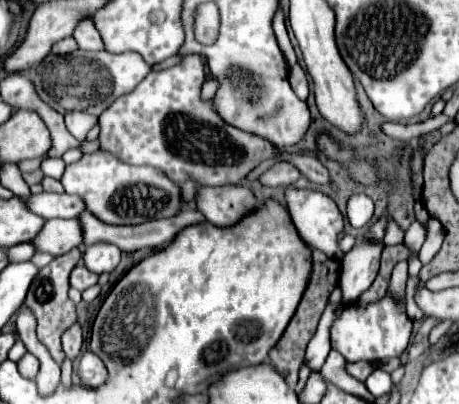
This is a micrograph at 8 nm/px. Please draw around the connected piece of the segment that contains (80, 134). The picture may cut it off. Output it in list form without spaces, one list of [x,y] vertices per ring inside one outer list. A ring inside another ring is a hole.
[[[82,111],[66,113],[64,119],[66,119],[68,131],[70,131],[78,141],[84,141],[86,135],[88,135],[88,131],[98,123],[98,117],[96,117],[96,115],[88,115],[88,113],[82,113]]]

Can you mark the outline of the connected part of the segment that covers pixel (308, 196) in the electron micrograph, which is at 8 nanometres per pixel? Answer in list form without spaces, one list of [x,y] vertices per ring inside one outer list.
[[[294,187],[286,189],[286,201],[288,201],[288,211],[290,211],[290,217],[292,217],[292,223],[296,225],[300,237],[310,247],[324,251],[328,257],[342,259],[344,253],[338,249],[338,235],[344,229],[344,219],[342,219],[342,213],[338,211],[336,203],[330,197],[326,197],[324,193],[320,193],[320,191],[294,189]]]

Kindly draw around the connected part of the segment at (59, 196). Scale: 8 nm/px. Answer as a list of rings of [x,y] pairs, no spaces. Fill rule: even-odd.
[[[38,193],[24,199],[26,207],[32,213],[38,213],[42,219],[74,219],[78,217],[78,213],[84,211],[82,199],[68,193]]]

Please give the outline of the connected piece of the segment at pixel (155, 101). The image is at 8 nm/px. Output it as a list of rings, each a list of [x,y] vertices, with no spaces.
[[[184,55],[176,67],[170,67],[158,73],[154,71],[148,73],[148,77],[142,79],[142,83],[132,93],[118,97],[118,101],[114,101],[114,105],[110,105],[100,115],[102,117],[102,127],[100,127],[102,135],[98,137],[100,149],[106,153],[112,153],[114,157],[118,157],[128,165],[150,165],[154,169],[160,169],[162,173],[166,173],[168,179],[172,179],[178,185],[188,179],[200,185],[234,185],[234,183],[238,185],[244,179],[244,175],[248,175],[254,167],[274,157],[296,167],[300,175],[306,177],[308,181],[316,185],[330,185],[328,169],[316,157],[280,151],[270,141],[228,125],[214,109],[214,101],[202,99],[204,81],[206,81],[206,73],[204,73],[204,61],[200,55]]]

